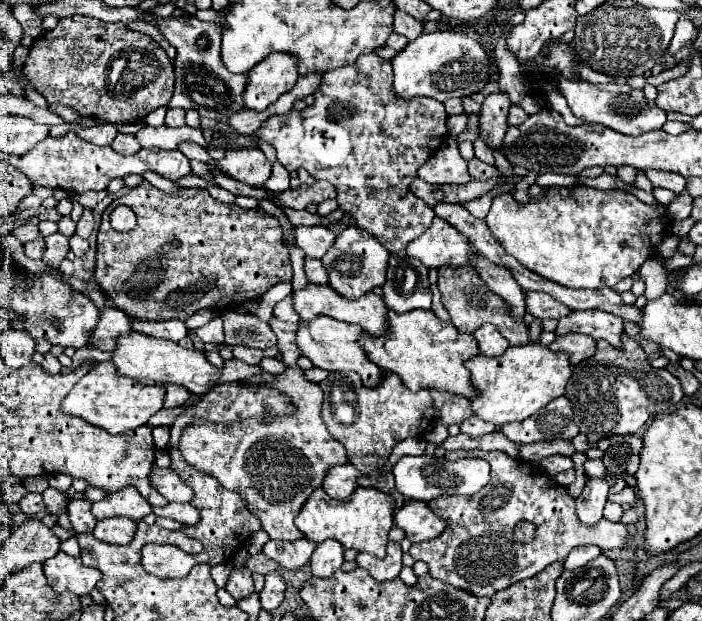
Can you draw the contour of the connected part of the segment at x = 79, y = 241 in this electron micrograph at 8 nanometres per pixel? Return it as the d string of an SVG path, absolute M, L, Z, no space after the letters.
M74 232L74 234L70 236L70 248L72 248L72 252L74 252L78 258L82 258L84 252L88 250L88 240L80 238L80 236Z

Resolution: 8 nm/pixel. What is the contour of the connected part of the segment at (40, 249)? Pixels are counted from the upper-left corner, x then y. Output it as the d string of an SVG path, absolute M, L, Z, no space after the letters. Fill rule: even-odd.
M38 236L38 238L32 240L32 242L26 242L26 244L24 244L24 252L26 252L28 258L40 260L40 258L44 256L44 236Z

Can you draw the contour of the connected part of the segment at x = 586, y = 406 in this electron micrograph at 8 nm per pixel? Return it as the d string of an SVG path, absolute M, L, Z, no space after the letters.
M626 332L622 334L622 350L606 340L598 340L596 344L596 354L576 364L566 384L566 398L572 402L574 410L572 420L588 442L596 444L608 436L636 434L652 416L668 412L684 398L680 380L666 368L652 368L642 346Z

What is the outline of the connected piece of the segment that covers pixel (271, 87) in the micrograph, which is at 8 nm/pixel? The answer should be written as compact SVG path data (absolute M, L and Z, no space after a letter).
M280 52L268 56L248 72L248 84L244 88L244 108L264 112L278 96L290 92L298 80L296 60Z

